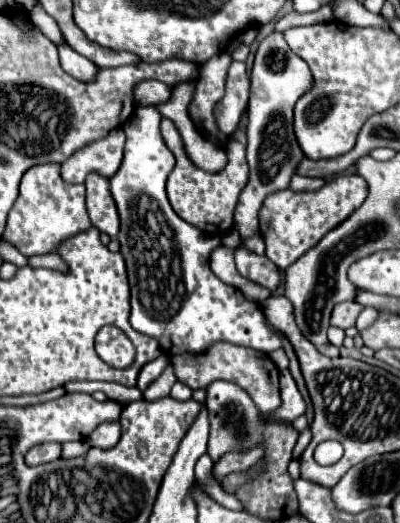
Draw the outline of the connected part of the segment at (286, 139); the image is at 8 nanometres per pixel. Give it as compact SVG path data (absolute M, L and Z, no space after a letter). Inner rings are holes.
M273 31L271 35L267 35L255 53L255 65L251 69L251 97L247 125L247 161L251 177L235 209L235 227L241 235L241 243L259 233L257 213L263 199L273 191L287 189L291 177L295 175L295 165L299 165L299 161L305 159L303 151L299 149L299 143L295 141L291 125L295 101L309 87L311 87L309 65L293 53L281 31Z

